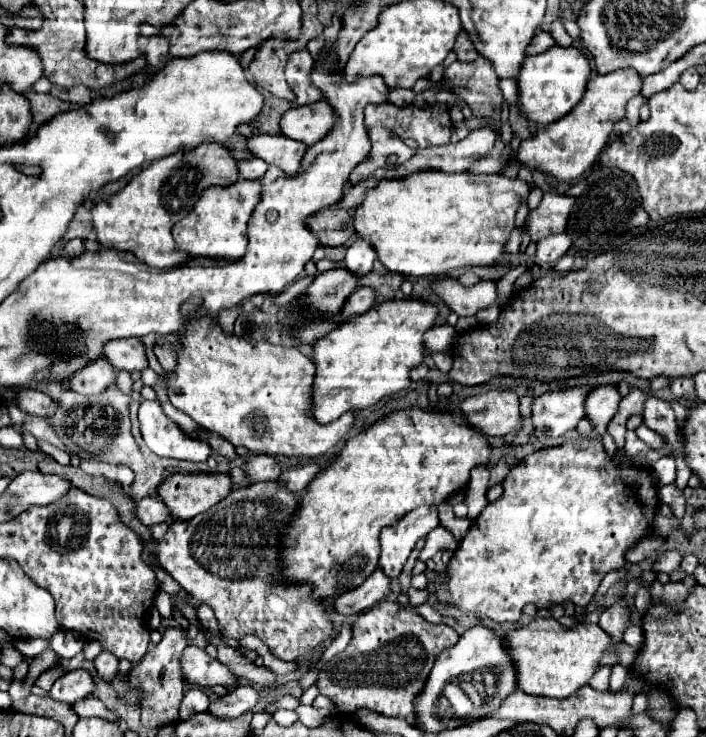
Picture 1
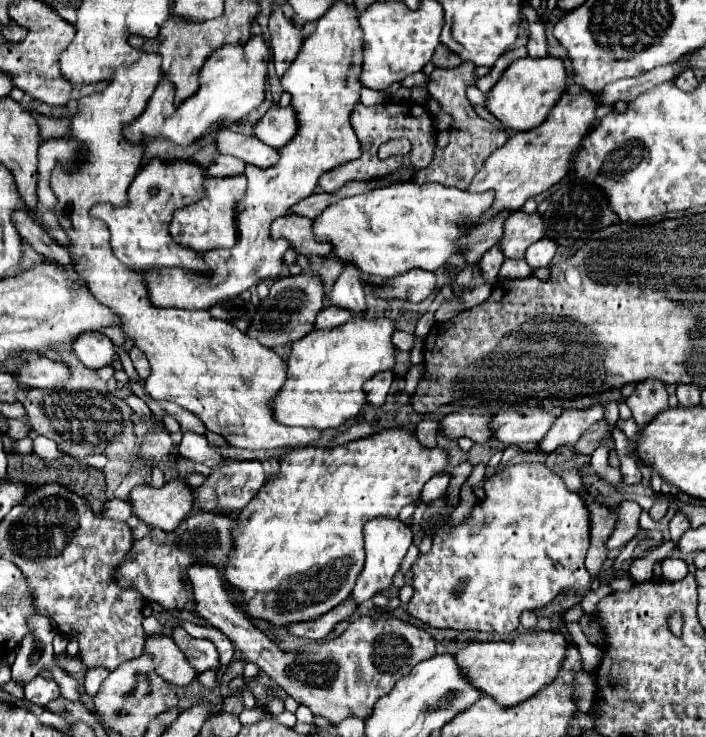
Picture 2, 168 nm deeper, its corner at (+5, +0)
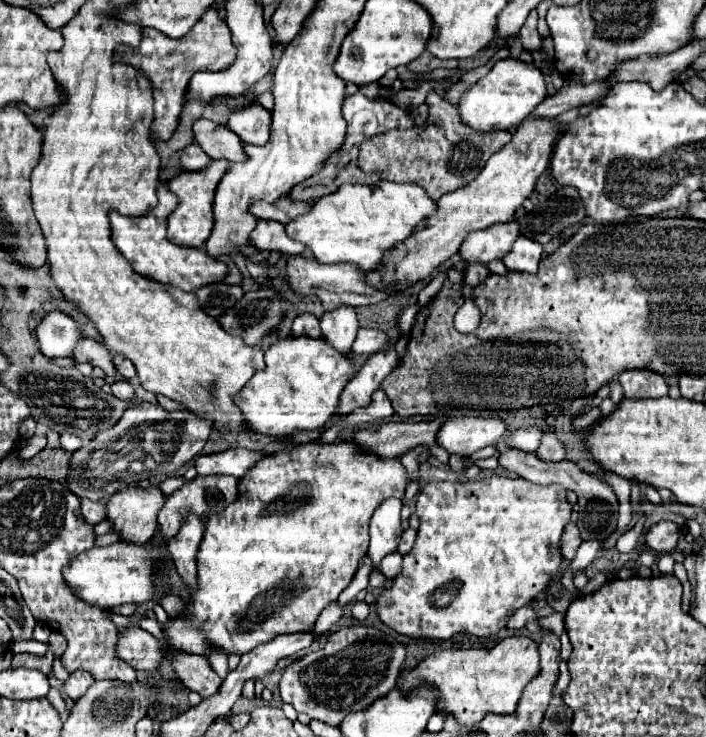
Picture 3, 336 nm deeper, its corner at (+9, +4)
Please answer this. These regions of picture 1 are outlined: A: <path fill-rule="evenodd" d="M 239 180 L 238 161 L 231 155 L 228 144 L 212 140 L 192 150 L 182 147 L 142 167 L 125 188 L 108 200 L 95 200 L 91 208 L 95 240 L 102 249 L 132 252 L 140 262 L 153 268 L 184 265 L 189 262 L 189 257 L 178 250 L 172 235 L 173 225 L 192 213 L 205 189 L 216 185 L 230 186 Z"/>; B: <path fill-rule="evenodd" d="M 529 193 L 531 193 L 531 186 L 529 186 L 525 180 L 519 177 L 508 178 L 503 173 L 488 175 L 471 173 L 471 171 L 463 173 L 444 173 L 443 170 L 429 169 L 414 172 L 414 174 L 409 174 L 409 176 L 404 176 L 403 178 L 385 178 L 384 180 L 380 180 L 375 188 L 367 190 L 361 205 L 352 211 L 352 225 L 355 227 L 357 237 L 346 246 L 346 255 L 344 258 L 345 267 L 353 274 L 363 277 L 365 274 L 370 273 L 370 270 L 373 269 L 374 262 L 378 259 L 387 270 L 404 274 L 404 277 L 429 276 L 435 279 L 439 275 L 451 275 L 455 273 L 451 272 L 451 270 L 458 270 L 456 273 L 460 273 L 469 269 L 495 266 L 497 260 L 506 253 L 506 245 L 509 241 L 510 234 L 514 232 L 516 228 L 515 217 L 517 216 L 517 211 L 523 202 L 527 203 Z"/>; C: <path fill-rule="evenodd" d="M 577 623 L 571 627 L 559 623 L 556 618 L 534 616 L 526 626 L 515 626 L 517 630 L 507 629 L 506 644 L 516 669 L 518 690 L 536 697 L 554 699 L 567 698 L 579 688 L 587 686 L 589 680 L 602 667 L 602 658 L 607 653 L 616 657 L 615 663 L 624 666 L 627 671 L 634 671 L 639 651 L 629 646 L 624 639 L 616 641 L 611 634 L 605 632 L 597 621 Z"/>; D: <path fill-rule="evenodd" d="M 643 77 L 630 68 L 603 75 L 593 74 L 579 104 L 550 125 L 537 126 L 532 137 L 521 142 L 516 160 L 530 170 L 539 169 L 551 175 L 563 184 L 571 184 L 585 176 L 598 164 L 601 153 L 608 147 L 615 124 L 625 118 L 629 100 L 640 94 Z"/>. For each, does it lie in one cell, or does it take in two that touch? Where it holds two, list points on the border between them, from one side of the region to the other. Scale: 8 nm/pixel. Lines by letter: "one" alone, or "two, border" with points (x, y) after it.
A: one
B: two, border (357, 236), (364, 237), (370, 242), (378, 258)
C: one
D: one

